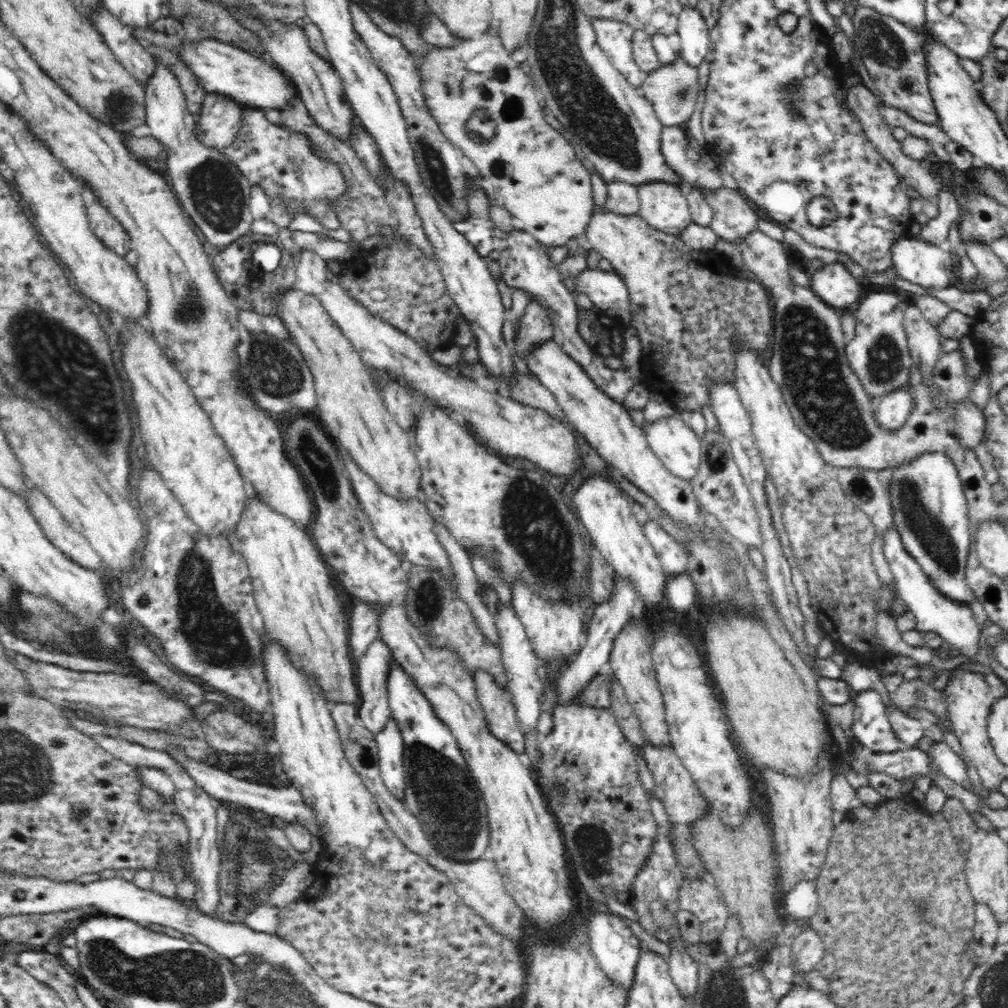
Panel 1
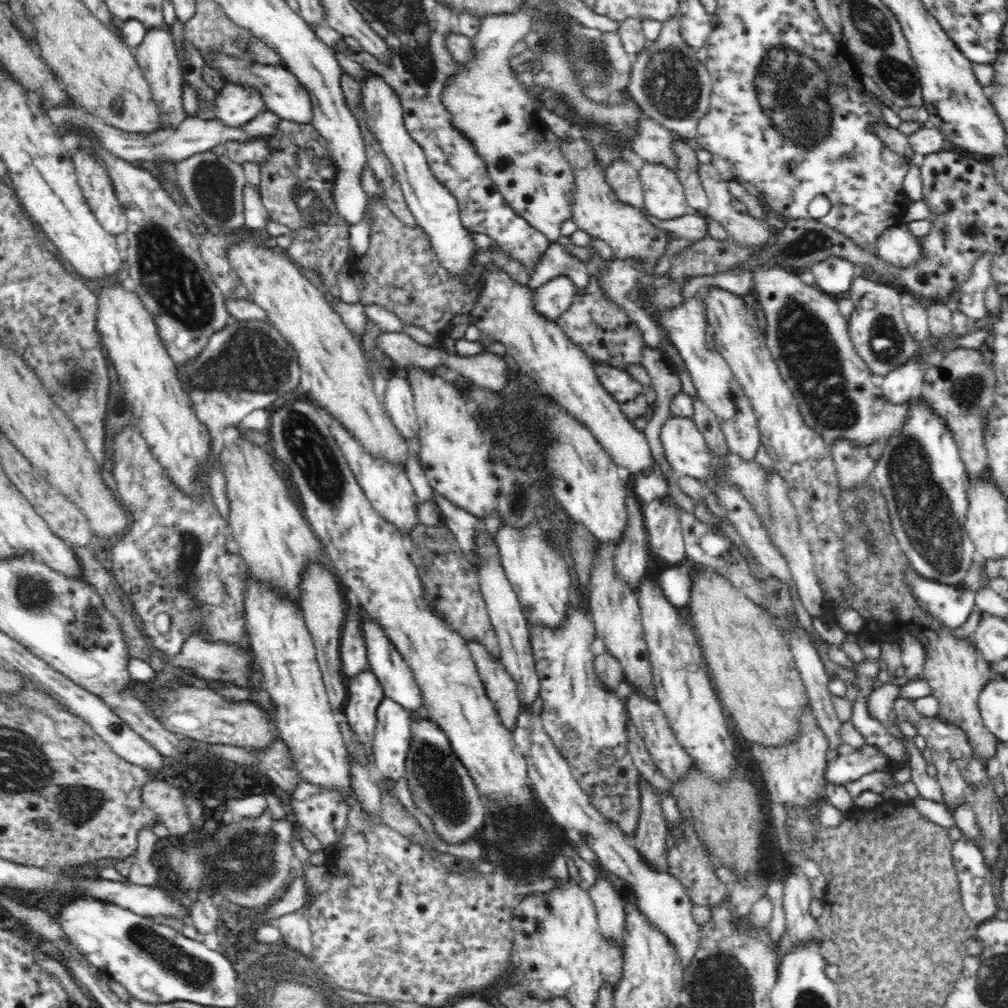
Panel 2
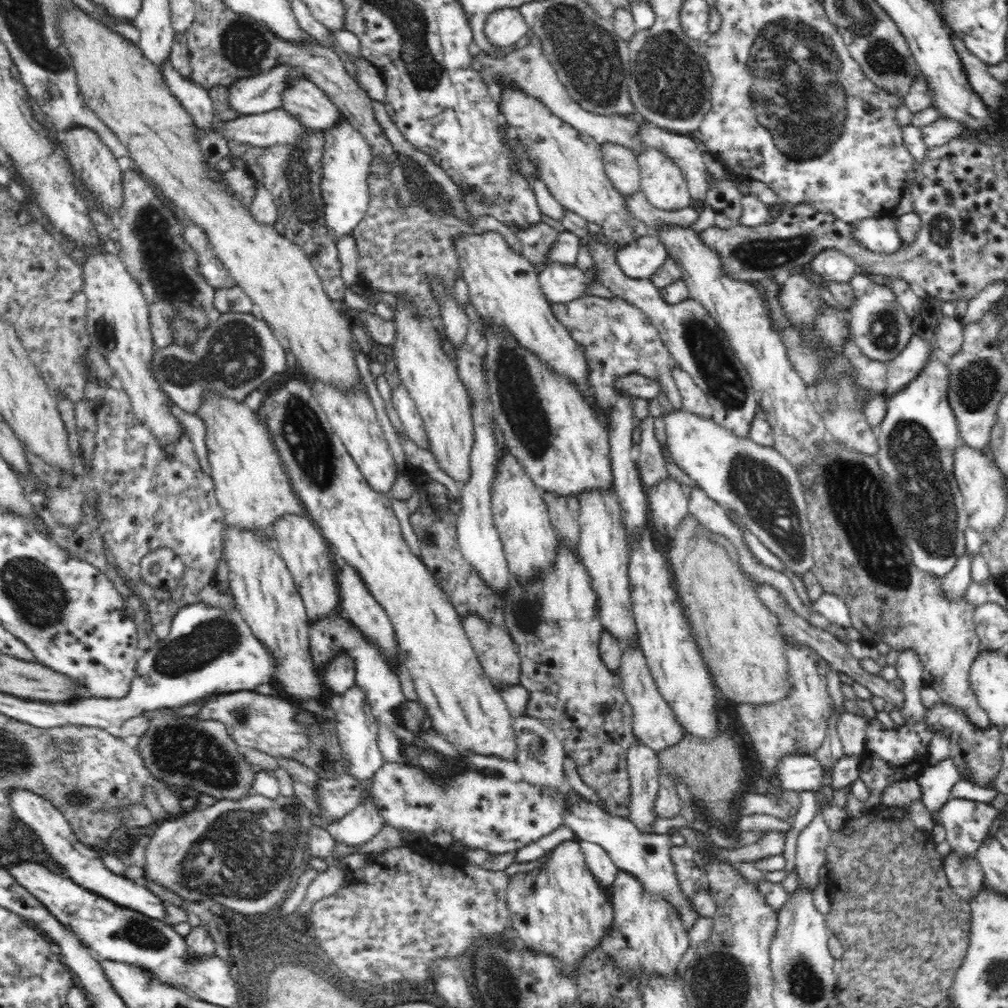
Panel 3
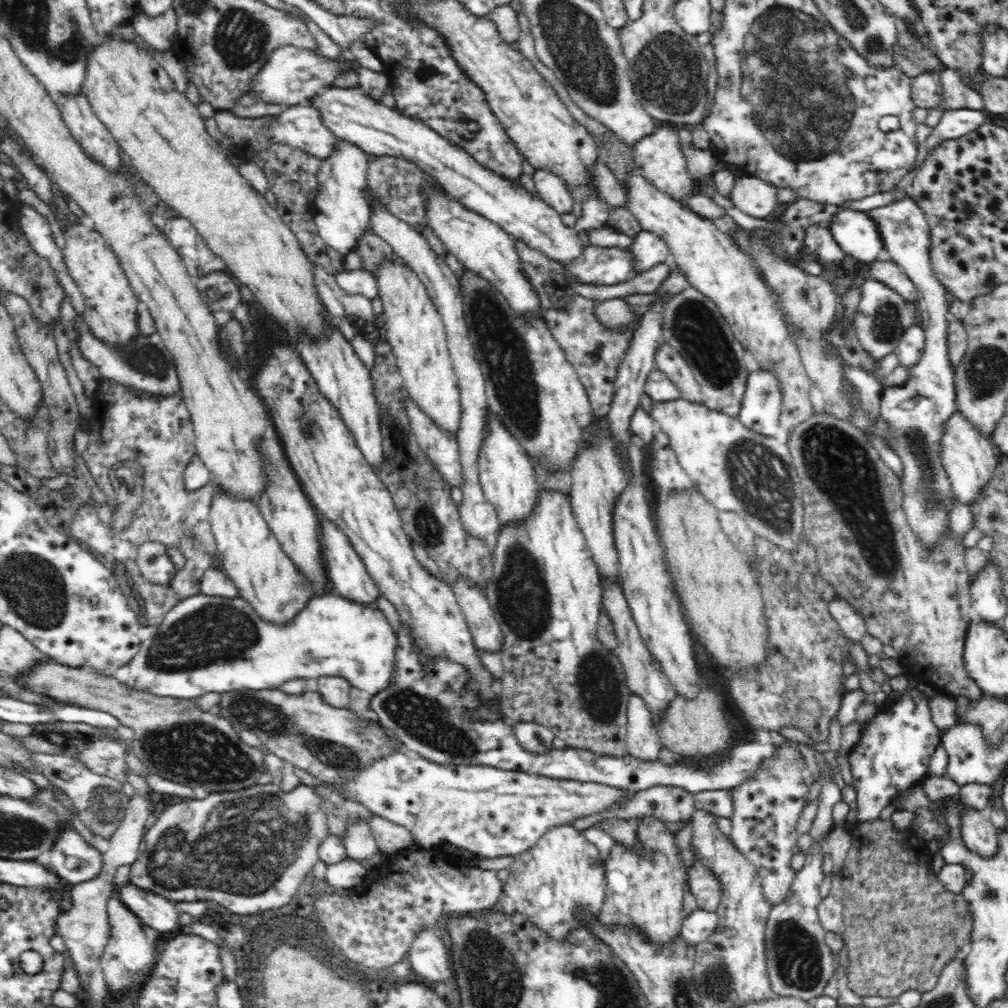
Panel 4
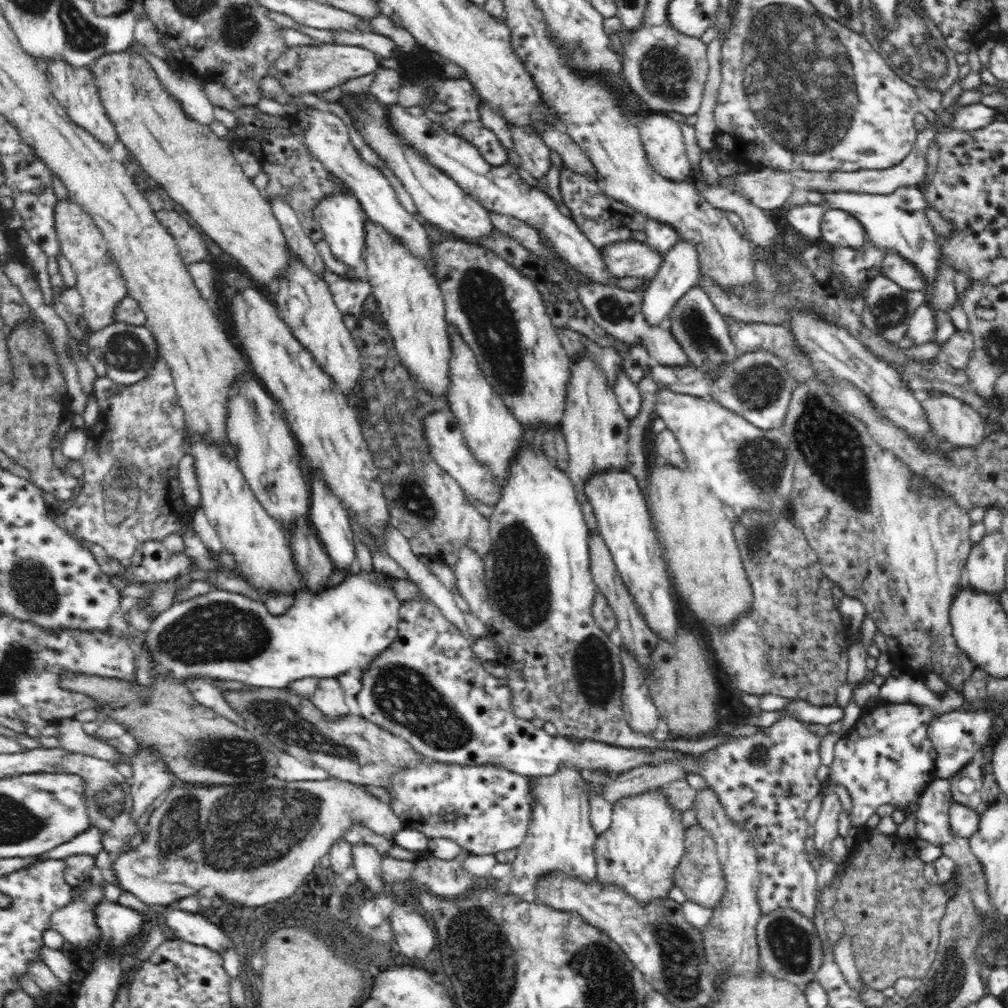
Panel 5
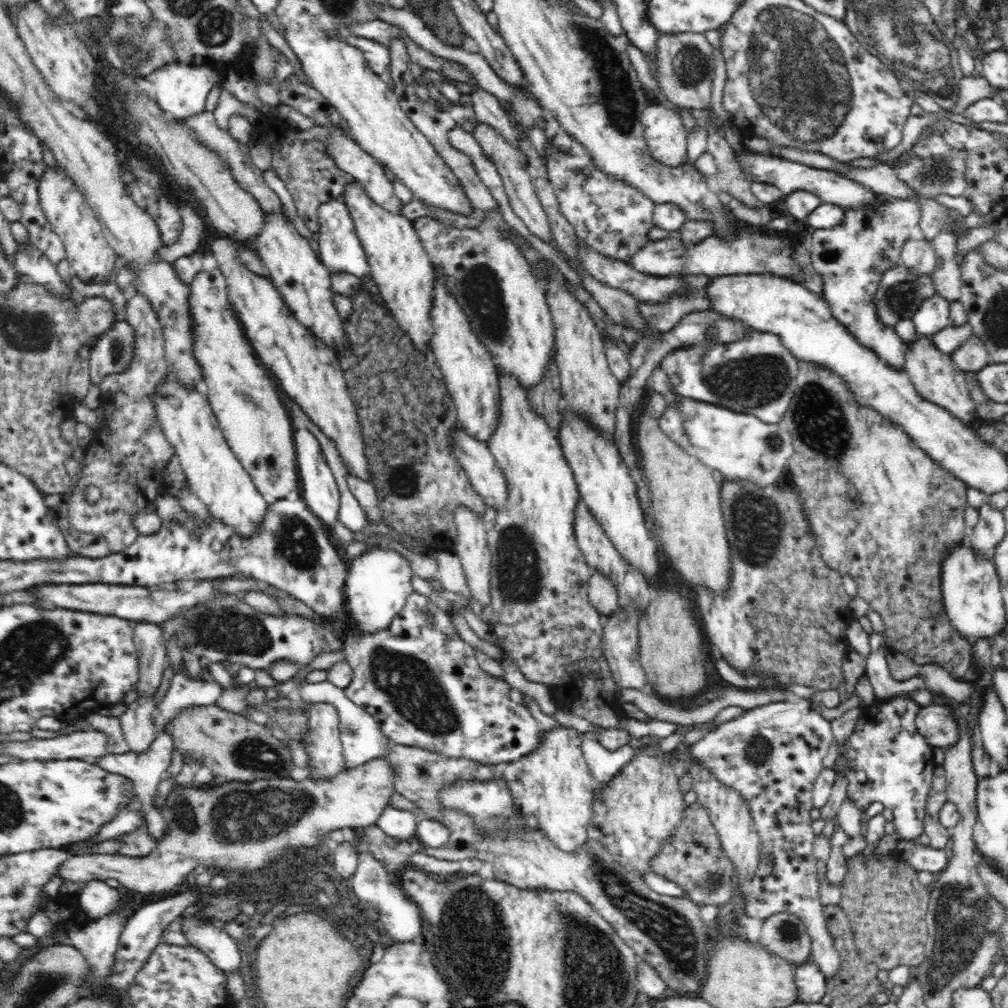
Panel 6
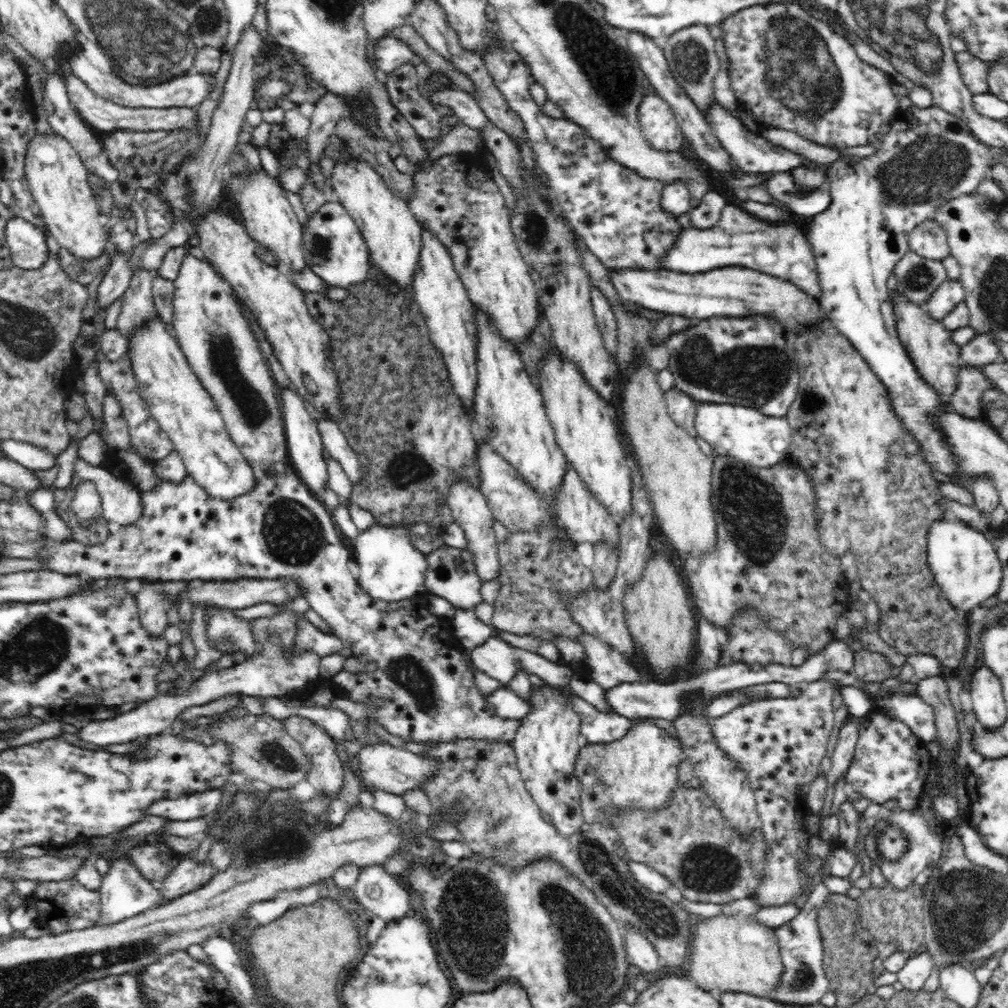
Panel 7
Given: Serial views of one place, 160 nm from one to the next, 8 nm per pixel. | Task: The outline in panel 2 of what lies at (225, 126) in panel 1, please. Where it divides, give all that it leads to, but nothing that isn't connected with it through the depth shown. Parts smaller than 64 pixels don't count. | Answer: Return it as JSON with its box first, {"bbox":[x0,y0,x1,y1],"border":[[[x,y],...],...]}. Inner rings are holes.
{"bbox":[213,81,266,128],"border":[[[237,81],[224,84],[213,100],[215,120],[228,128],[238,128],[266,110],[262,95]]]}

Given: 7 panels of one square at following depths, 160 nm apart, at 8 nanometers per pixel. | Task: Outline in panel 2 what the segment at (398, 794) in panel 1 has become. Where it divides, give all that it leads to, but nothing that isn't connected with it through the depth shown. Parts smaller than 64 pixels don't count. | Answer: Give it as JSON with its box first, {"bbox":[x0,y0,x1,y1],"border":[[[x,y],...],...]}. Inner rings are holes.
{"bbox":[371,696,412,784],"border":[[[384,696],[384,700],[378,704],[376,712],[377,726],[371,746],[371,758],[374,759],[383,780],[390,779],[395,784],[405,777],[405,762],[412,742],[411,714],[403,706],[400,706],[400,704],[387,696]]]}

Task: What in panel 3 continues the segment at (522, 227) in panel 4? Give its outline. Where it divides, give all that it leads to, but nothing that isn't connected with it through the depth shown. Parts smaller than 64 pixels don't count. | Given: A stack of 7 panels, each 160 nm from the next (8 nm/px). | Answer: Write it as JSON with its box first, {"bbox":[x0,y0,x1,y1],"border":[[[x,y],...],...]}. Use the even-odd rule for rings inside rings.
{"bbox":[281,78,559,266],"border":[[[306,78],[294,79],[285,88],[281,108],[314,131],[330,129],[342,118],[331,98]],[[540,220],[536,224],[530,224],[526,228],[510,226],[517,235],[522,246],[522,255],[534,266],[542,264],[558,239],[559,233],[552,227]]]}

